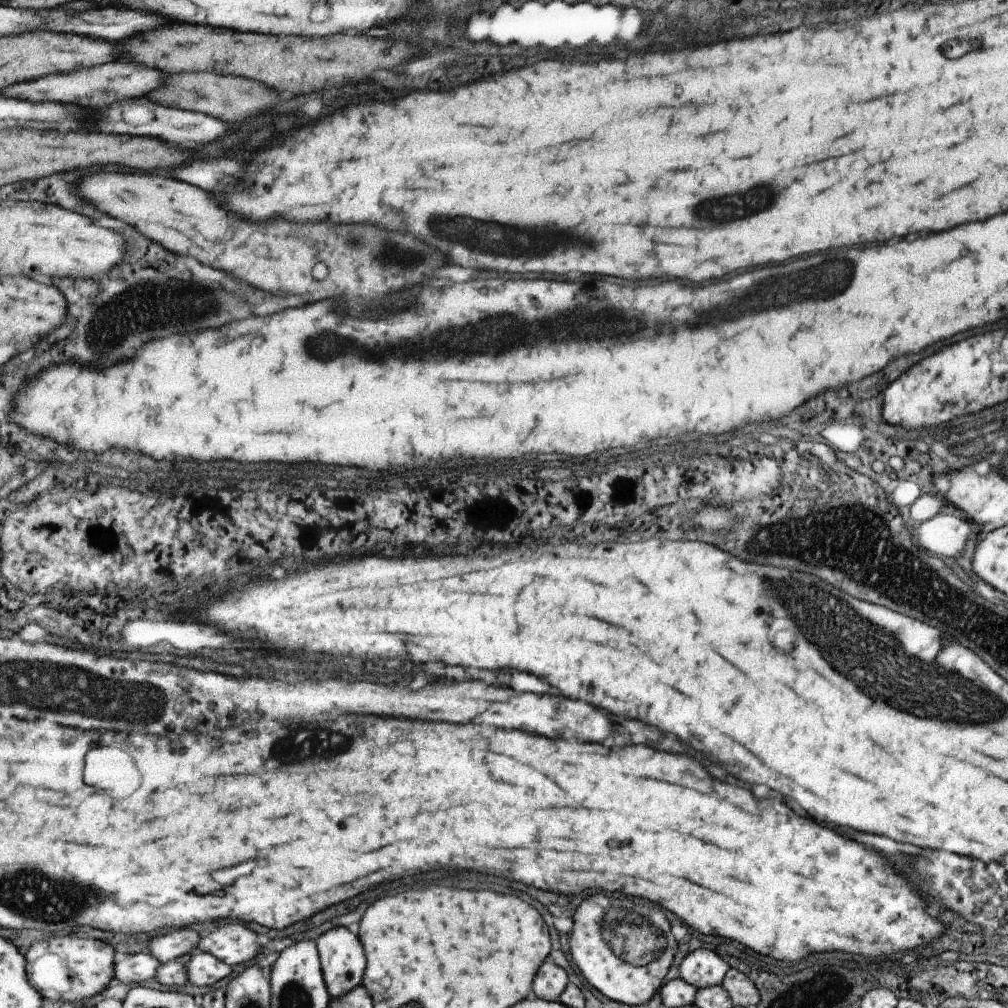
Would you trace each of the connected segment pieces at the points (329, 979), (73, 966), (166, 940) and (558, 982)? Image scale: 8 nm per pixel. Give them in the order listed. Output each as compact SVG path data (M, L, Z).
M333 928L333 930L318 936L315 943L320 958L322 979L331 998L340 997L360 984L366 958L357 936L353 936L347 928Z
M61 936L43 940L27 950L27 972L30 981L41 991L45 999L79 1002L102 993L114 981L115 965L120 958L104 940Z
M191 928L173 930L167 936L160 936L150 940L149 951L151 951L161 962L169 962L173 958L181 958L191 954L198 948L202 941L202 934L198 934Z
M551 960L543 962L531 982L533 994L537 998L547 1001L557 1001L564 986L569 983L567 974L560 965L556 965Z

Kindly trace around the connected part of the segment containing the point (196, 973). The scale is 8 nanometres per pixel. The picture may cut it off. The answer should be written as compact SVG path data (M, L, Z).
M205 951L191 956L186 965L190 982L195 986L211 986L233 974L230 964Z

